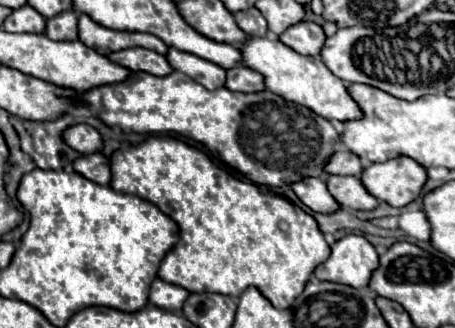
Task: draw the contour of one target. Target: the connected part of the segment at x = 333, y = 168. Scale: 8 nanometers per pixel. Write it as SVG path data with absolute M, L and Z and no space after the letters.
M340 148L340 150L328 160L328 164L326 164L326 168L324 168L324 172L328 172L328 174L352 174L352 176L360 176L362 170L364 170L362 160L360 160L356 154L348 152L346 148Z

